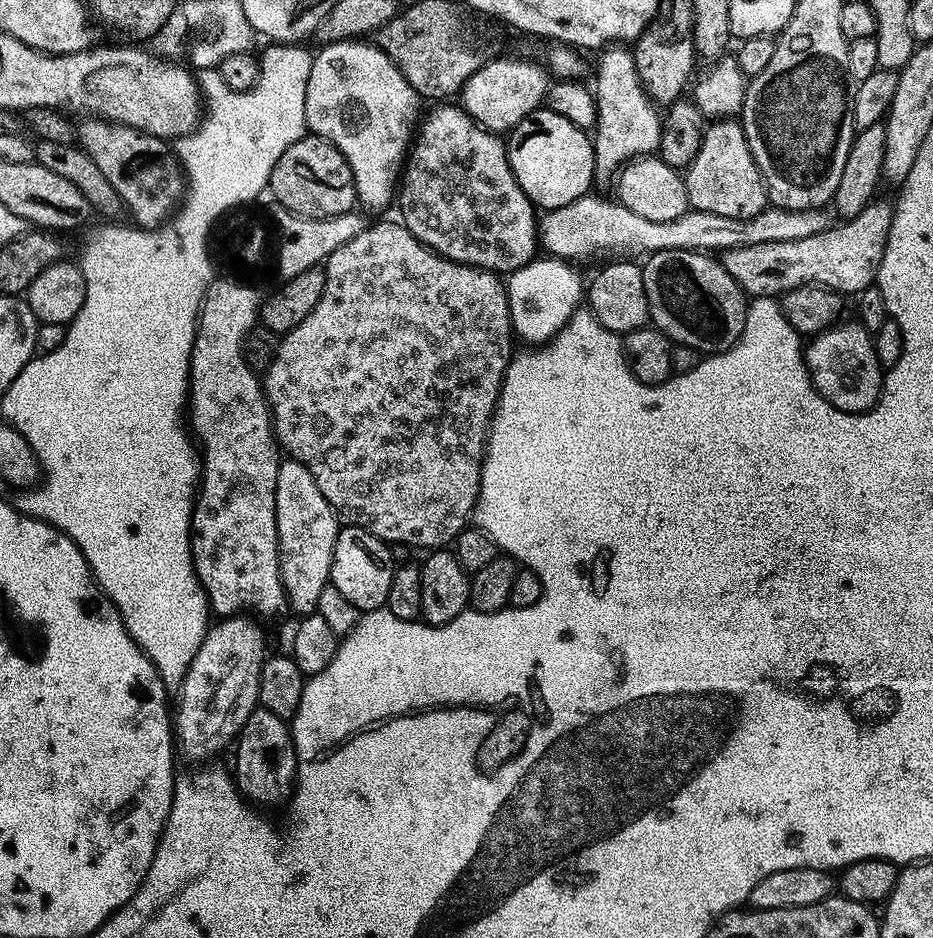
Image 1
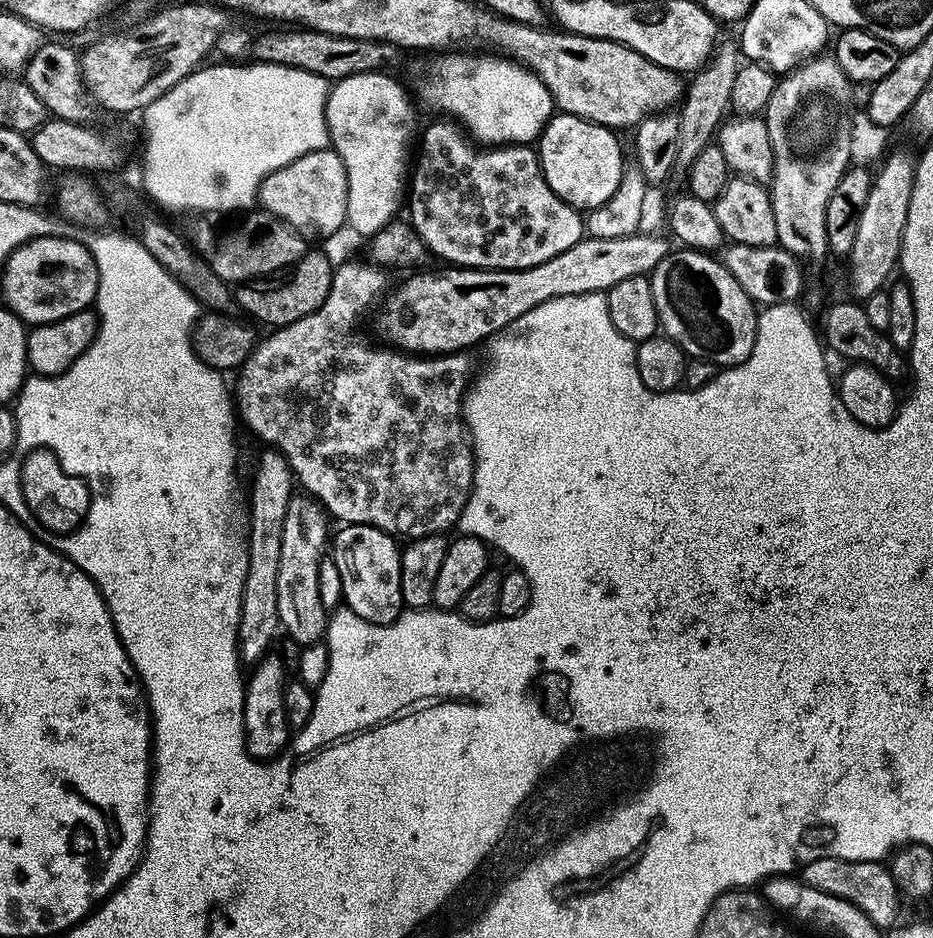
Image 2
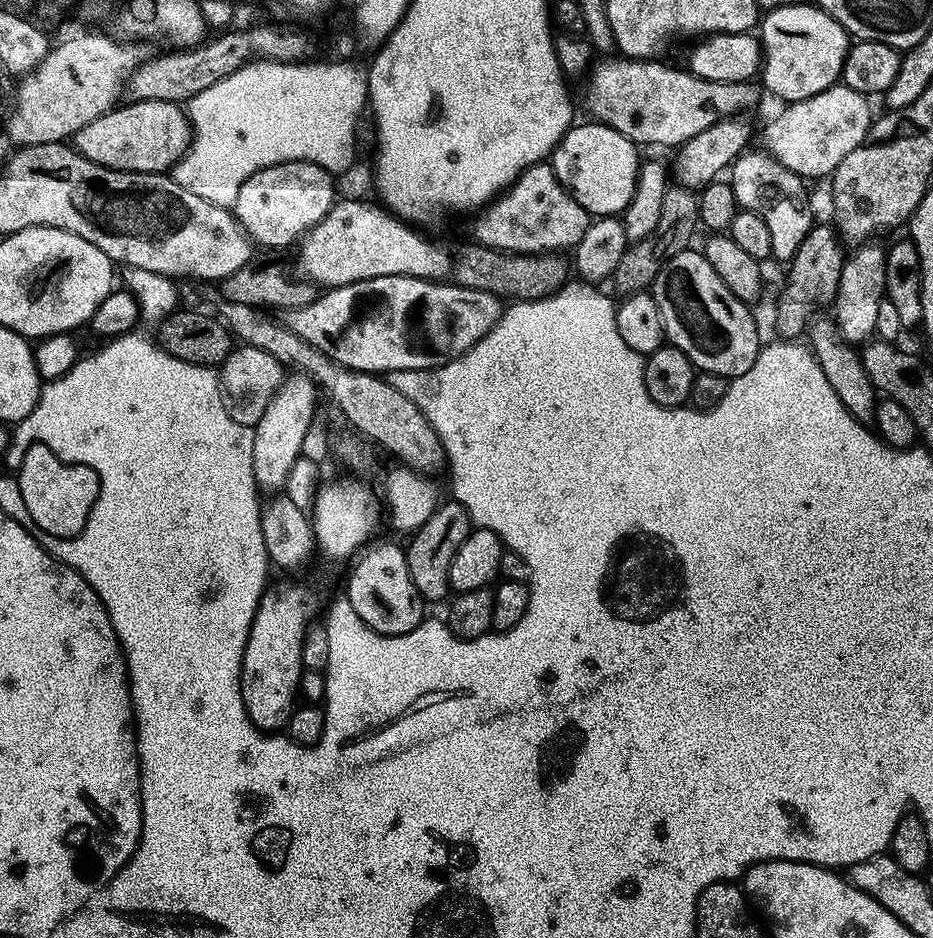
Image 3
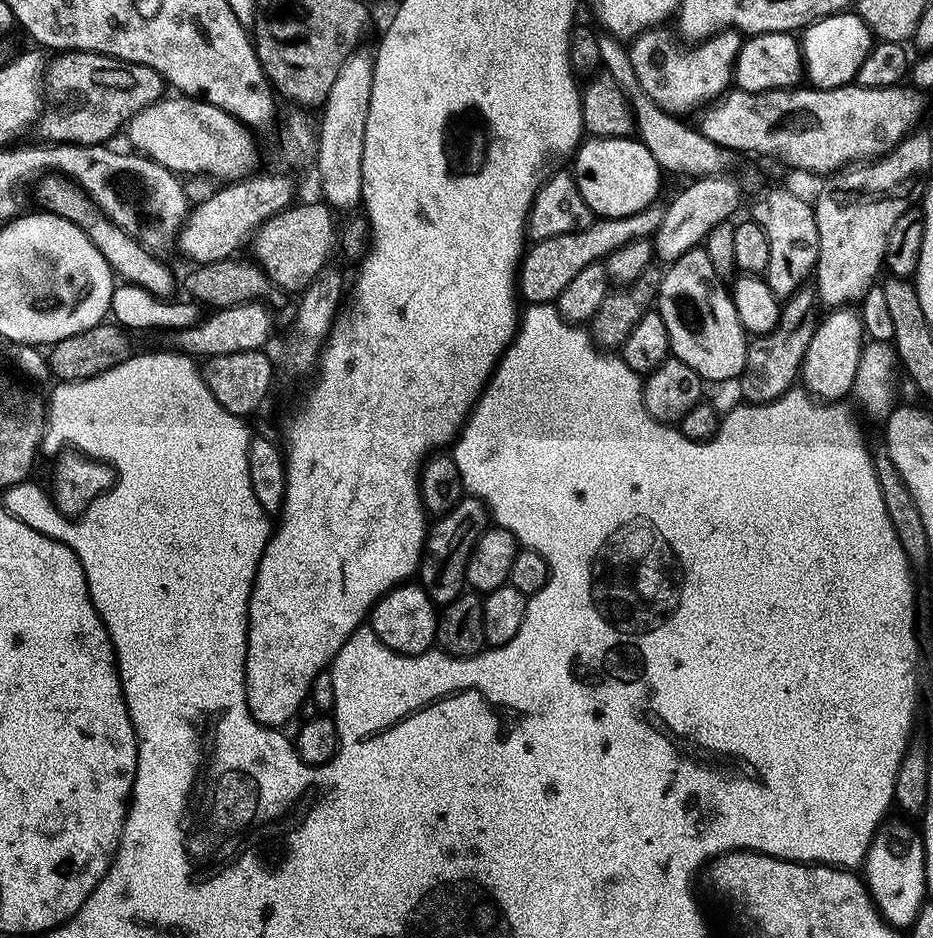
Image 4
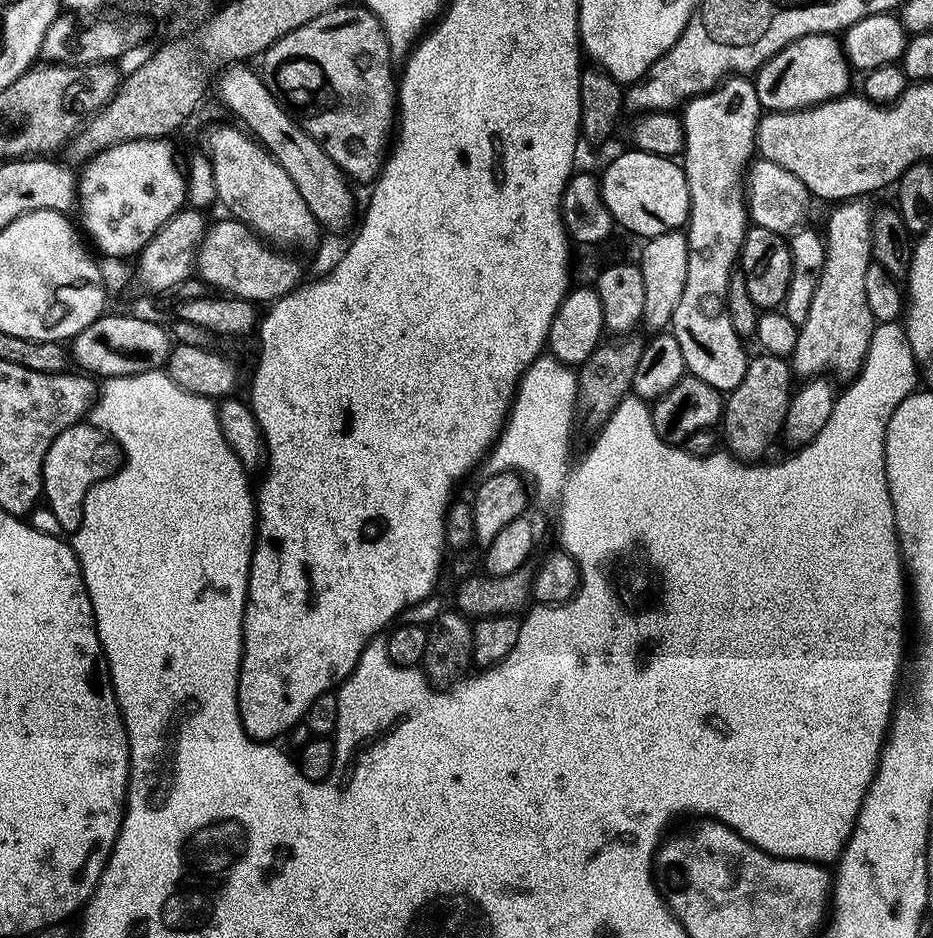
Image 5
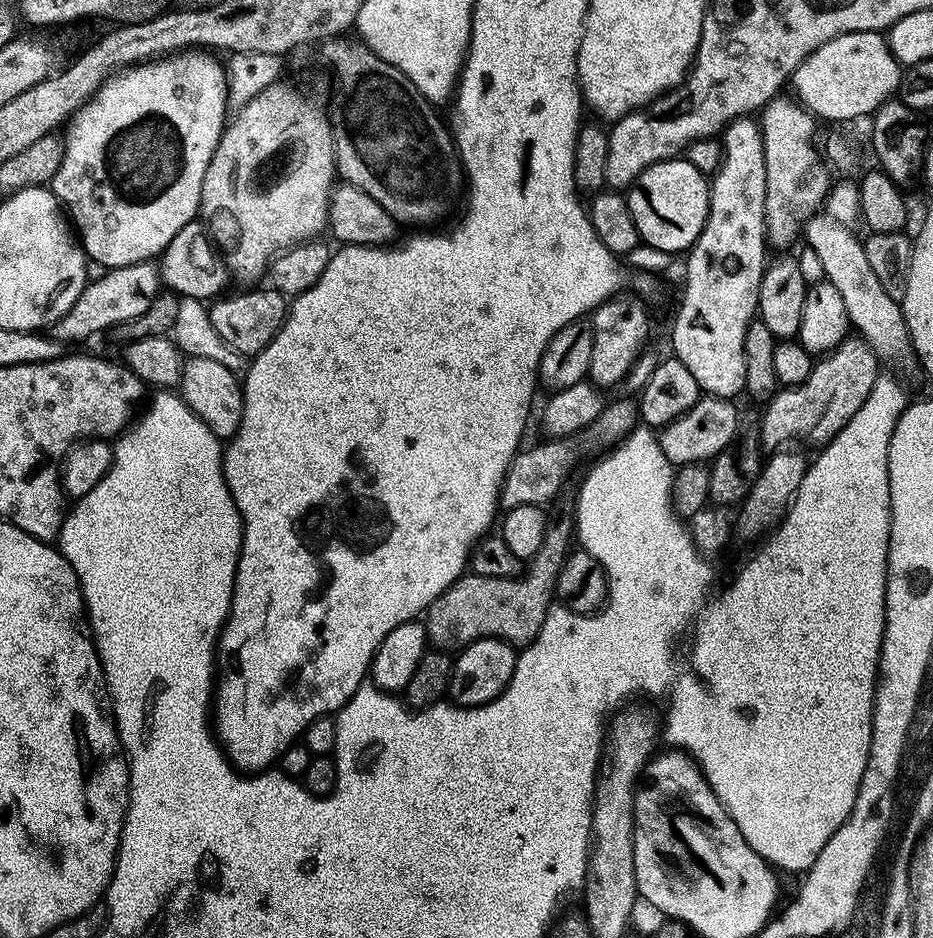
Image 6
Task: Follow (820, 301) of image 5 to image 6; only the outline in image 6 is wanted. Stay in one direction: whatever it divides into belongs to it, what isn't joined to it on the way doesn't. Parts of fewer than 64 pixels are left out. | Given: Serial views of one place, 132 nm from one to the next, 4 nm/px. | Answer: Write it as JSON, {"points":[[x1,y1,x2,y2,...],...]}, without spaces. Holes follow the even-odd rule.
{"points":[[845,338,833,351,821,355,813,363,812,369,801,384,781,387,767,401,768,409,760,420,759,443,768,450,775,450,789,442,804,442,800,440,809,440,810,443,816,444,815,446,827,444,836,436,845,422,854,416,862,406,862,402,866,402,878,375,876,364,878,365,878,357,868,347,865,340]]}

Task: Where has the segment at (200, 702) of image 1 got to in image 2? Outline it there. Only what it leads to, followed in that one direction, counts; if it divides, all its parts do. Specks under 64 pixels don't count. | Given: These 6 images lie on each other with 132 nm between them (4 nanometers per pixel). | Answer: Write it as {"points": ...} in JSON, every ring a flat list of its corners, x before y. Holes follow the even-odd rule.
{"points":[[264,450,260,456,260,465,252,476,252,498,248,502,248,532,246,528,246,543,248,546,248,573,242,586,242,610,240,611,240,626,238,629,238,656,241,661,259,662,264,659,268,648,281,631,278,618,278,558,282,558,282,526,286,520,286,506,294,495,294,477,292,467,286,462,281,452]]}

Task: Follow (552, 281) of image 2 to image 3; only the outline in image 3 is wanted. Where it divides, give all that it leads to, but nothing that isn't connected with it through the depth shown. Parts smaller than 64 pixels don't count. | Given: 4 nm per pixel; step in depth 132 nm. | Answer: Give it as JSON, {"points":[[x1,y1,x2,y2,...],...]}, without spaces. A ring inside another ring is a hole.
{"points":[[383,276,321,291,307,304,287,313,286,327,352,372,395,374,439,369,455,356,469,352,498,319,502,304,481,288,462,288,455,282,423,280,417,276]]}

